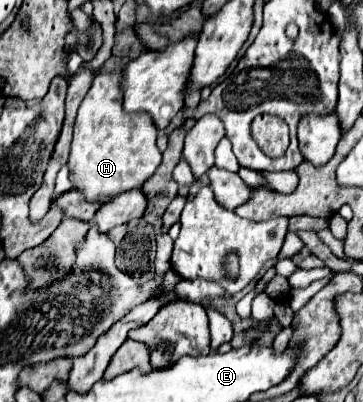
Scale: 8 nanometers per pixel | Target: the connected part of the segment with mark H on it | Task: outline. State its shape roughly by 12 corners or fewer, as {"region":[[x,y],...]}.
{"region":[[119,72],[79,106],[69,178],[87,200],[141,188],[161,162]]}

